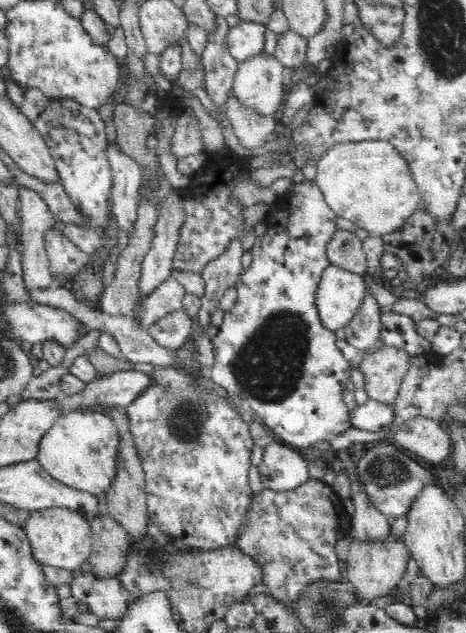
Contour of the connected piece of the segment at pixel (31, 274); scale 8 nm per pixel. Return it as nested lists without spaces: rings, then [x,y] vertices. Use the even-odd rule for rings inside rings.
[[[16,186],[16,190],[18,190],[19,213],[22,218],[21,259],[23,262],[23,280],[28,288],[46,287],[46,285],[53,283],[53,279],[52,276],[50,276],[50,270],[48,270],[47,239],[45,235],[47,231],[54,228],[57,219],[38,191],[31,187],[24,186]]]

